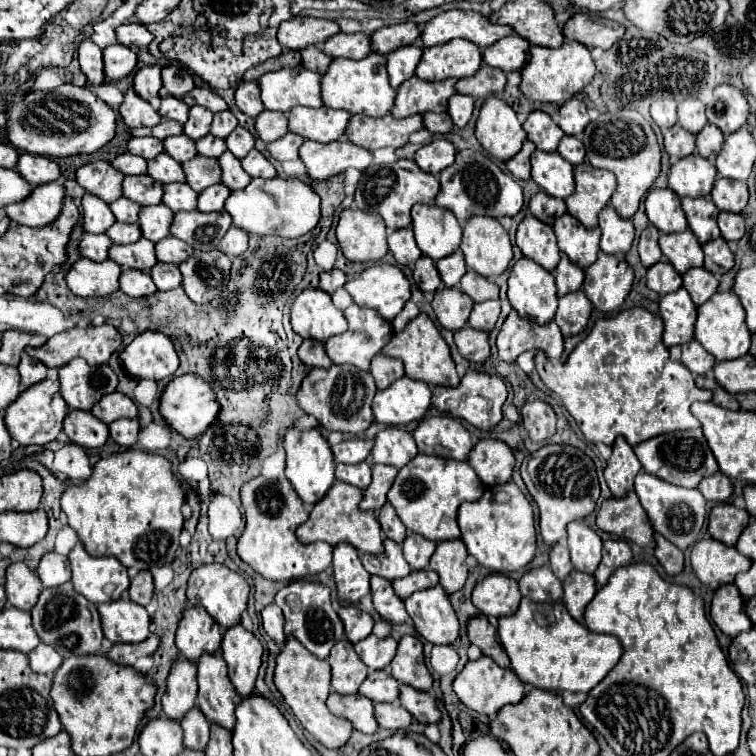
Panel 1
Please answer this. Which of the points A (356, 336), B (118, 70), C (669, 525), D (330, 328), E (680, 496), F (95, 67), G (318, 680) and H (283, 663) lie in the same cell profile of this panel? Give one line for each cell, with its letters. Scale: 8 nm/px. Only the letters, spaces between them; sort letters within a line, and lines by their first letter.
A
B
C E
D
F
G H

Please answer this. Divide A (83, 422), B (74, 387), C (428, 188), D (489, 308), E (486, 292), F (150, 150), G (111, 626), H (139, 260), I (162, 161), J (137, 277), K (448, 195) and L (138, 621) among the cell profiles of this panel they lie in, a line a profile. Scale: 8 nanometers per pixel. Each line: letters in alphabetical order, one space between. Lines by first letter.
A
B
C
D
E
F
G L
H
I
J
K

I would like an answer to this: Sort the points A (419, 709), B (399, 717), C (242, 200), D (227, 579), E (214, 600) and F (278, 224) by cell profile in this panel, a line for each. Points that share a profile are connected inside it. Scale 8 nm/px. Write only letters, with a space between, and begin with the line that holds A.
A
B
C F
D E

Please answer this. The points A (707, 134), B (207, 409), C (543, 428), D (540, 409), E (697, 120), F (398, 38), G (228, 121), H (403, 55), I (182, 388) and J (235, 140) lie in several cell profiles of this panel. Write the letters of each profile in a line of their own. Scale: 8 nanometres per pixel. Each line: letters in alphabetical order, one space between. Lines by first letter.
A
B I
C D
E
F
G
H
J

